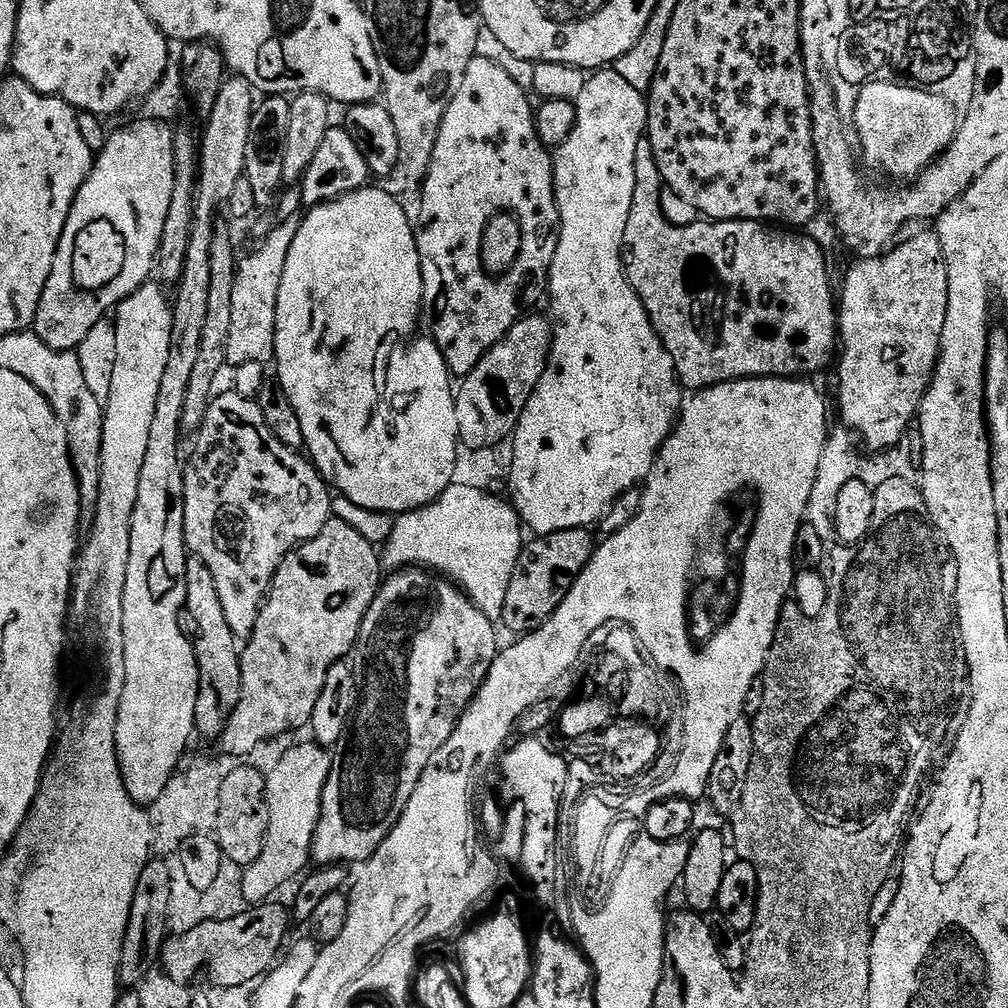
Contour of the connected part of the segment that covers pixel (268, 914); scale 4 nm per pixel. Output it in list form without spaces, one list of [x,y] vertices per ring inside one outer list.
[[[260,902],[245,907],[228,920],[208,920],[196,928],[167,939],[160,964],[169,978],[186,986],[202,968],[208,966],[211,983],[218,987],[255,985],[277,963],[276,955],[288,936],[290,912],[276,902]]]

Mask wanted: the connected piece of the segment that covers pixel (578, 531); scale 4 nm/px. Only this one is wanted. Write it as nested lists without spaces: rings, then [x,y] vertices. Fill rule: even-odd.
[[[575,528],[535,537],[525,543],[506,592],[502,618],[504,626],[516,632],[514,634],[526,634],[548,618],[595,552],[596,540],[590,533],[588,528]]]

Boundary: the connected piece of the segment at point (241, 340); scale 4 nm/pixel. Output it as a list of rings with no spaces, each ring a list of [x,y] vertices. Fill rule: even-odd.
[[[288,216],[277,228],[268,232],[268,237],[249,254],[239,261],[234,282],[234,299],[230,309],[230,338],[226,338],[226,361],[237,366],[246,362],[267,365],[276,355],[276,307],[278,306],[278,286],[282,286],[282,270],[286,270],[286,254],[294,246],[294,238],[300,229],[301,217]]]

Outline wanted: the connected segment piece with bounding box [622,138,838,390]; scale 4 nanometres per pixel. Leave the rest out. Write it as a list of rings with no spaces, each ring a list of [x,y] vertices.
[[[647,138],[640,140],[636,147],[634,178],[636,179],[634,202],[630,206],[630,218],[626,222],[622,249],[626,257],[628,281],[631,282],[632,289],[636,291],[640,301],[646,306],[650,322],[656,333],[660,335],[664,348],[670,354],[670,358],[674,358],[677,377],[685,389],[713,388],[714,385],[722,384],[725,380],[750,380],[762,376],[808,378],[811,377],[811,372],[822,371],[831,360],[833,363],[838,352],[838,304],[834,299],[834,292],[832,296],[832,280],[828,277],[828,264],[824,261],[824,252],[820,249],[818,241],[811,240],[808,236],[800,236],[804,234],[797,234],[780,226],[765,226],[759,220],[717,220],[700,222],[704,224],[688,224],[685,228],[671,224],[660,213],[660,196],[656,193],[656,184],[658,185],[656,159]]]

